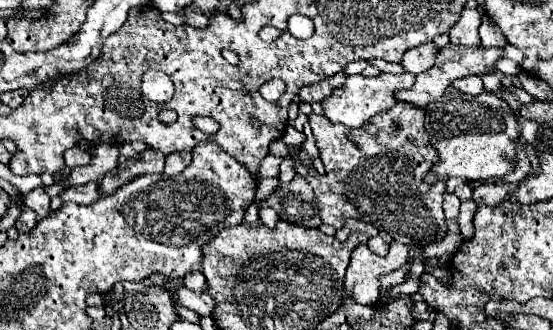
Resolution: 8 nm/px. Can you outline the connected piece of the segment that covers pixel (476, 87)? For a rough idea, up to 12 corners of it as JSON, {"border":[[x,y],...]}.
{"border":[[458,78],[452,82],[466,94],[482,94],[482,78]]}

